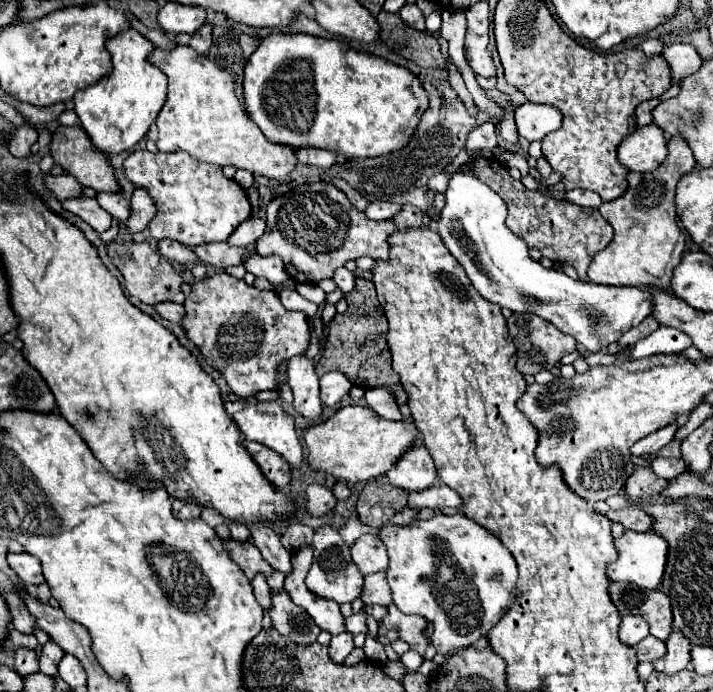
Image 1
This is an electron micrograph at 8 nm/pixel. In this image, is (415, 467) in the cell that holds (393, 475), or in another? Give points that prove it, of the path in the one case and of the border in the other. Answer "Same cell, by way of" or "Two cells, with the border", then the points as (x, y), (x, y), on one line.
Same cell, by way of (405, 473)

